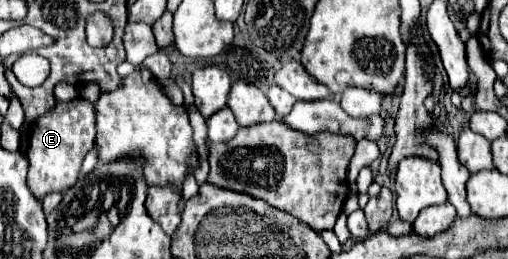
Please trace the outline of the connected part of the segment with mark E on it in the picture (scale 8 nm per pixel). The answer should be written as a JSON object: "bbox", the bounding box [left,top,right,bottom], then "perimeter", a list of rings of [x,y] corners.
{"bbox":[25,97,95,199],"perimeter":[[[81,97],[69,103],[59,103],[51,113],[45,113],[39,121],[31,123],[25,157],[29,159],[27,185],[33,197],[43,199],[49,193],[65,193],[75,185],[83,157],[95,143],[95,133],[95,107]]]}

